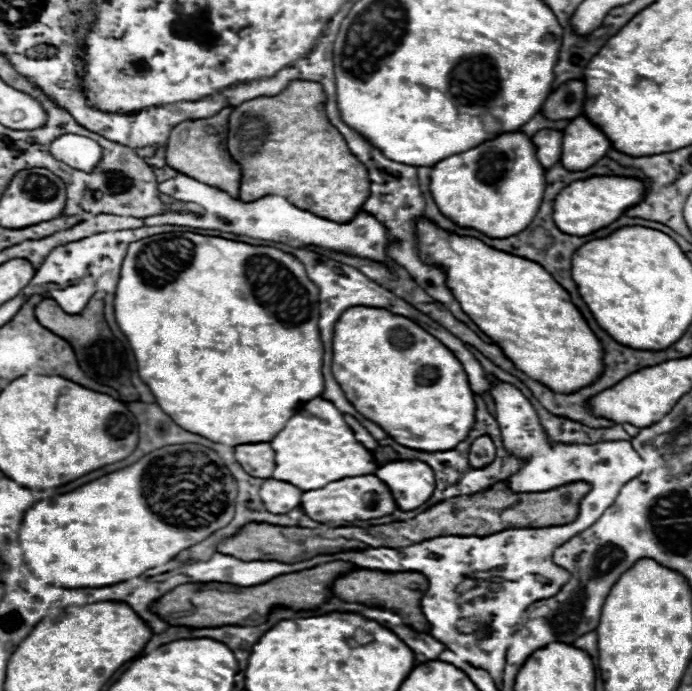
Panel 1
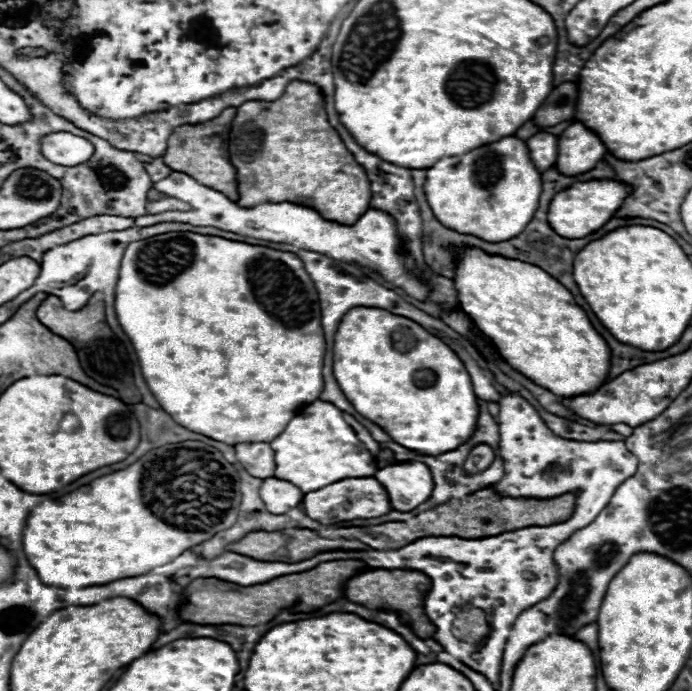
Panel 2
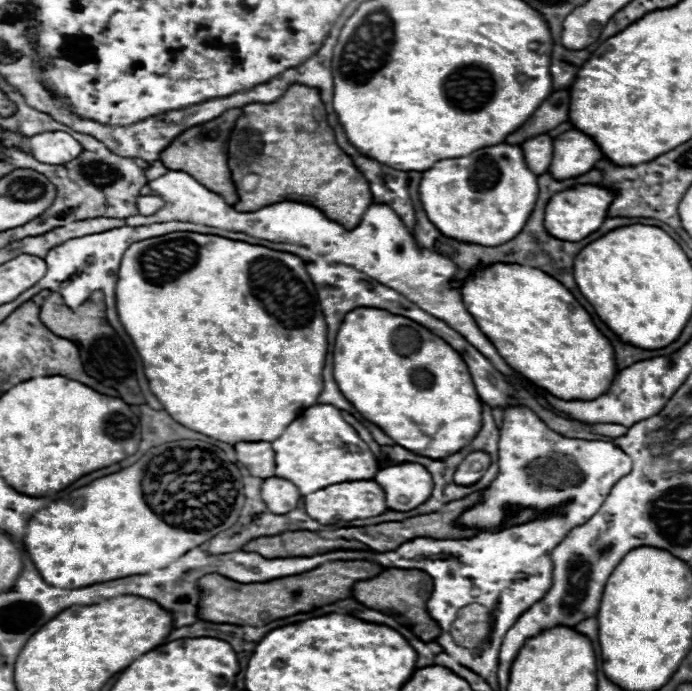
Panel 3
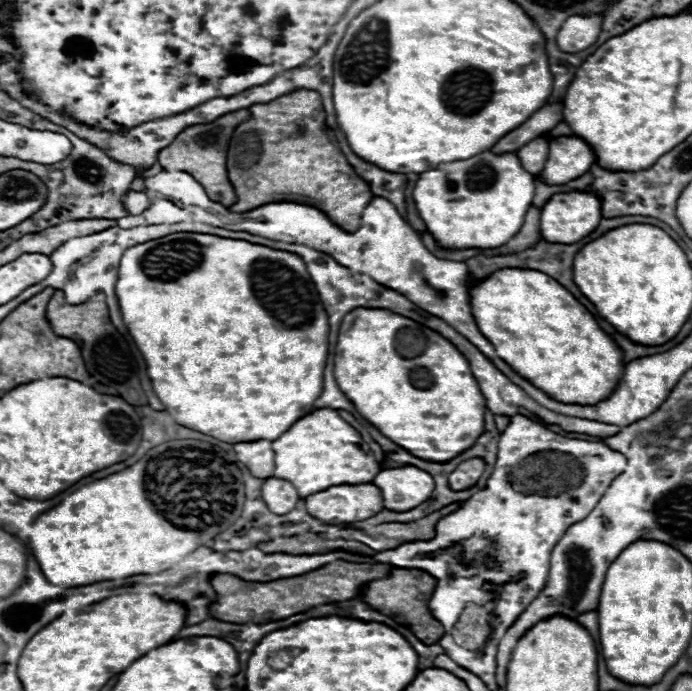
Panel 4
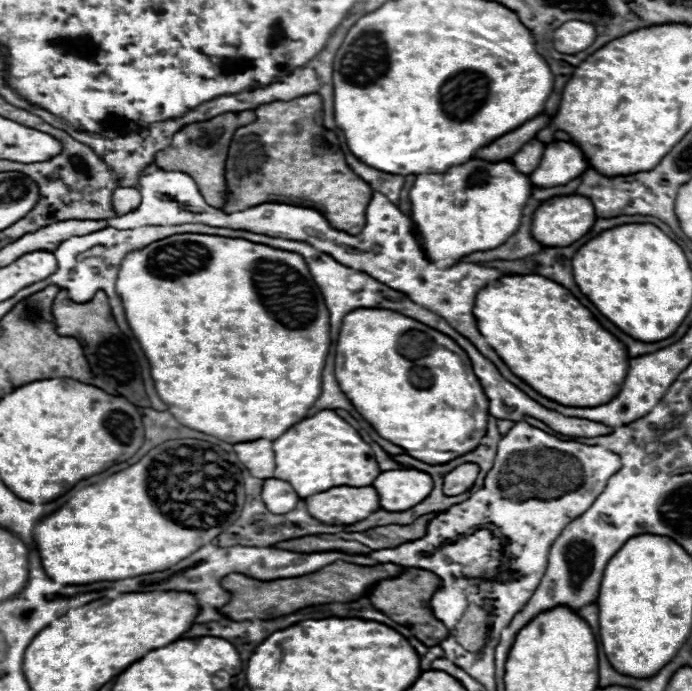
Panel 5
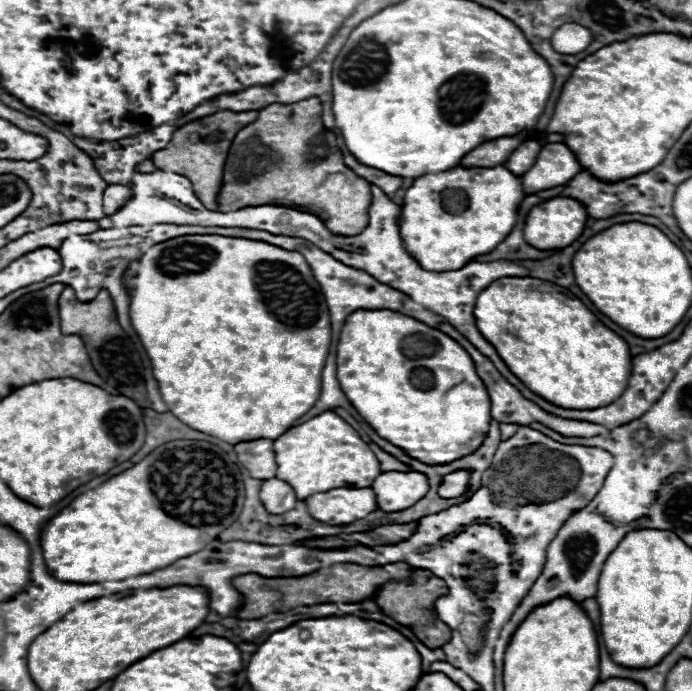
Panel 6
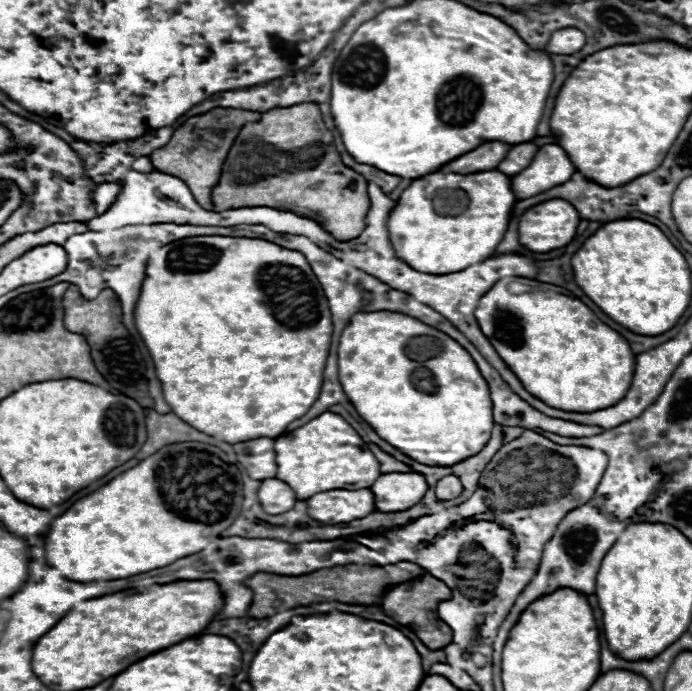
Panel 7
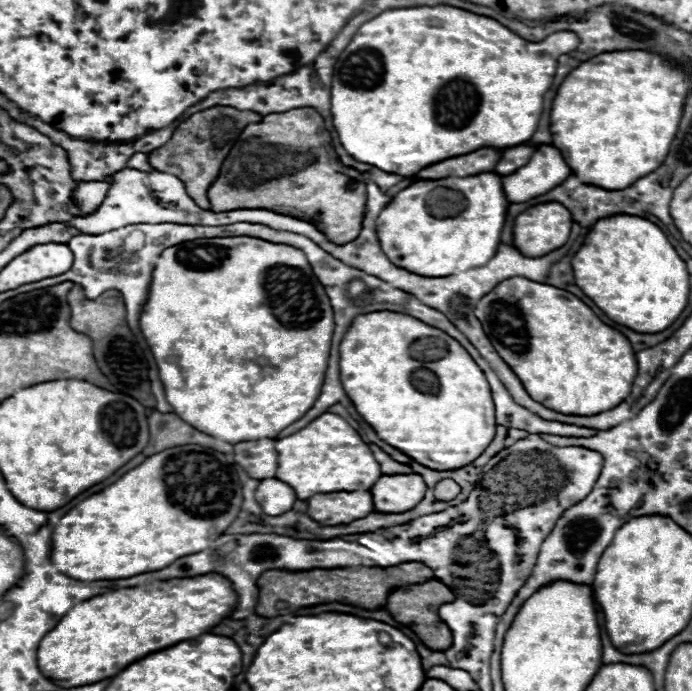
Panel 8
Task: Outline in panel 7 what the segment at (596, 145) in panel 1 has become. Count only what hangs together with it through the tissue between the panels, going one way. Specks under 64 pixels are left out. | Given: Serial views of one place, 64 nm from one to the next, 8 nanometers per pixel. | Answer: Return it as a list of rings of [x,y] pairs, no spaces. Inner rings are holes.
[[[546,144],[536,152],[532,164],[528,164],[524,172],[510,178],[512,192],[518,200],[526,200],[554,188],[556,184],[564,184],[574,172],[576,168],[568,160],[566,152],[556,144]]]

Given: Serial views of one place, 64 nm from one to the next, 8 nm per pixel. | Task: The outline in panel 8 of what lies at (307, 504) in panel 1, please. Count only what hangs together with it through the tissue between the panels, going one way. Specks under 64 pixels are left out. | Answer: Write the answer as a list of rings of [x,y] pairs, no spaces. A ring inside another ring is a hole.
[[[332,492],[308,500],[308,516],[324,526],[350,524],[374,512],[370,492]]]

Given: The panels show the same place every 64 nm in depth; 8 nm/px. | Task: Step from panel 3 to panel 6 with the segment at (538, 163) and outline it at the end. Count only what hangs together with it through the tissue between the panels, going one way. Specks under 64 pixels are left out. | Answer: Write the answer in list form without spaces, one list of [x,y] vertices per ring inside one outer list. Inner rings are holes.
[[[524,140],[510,154],[510,158],[504,162],[504,168],[508,168],[512,174],[520,176],[520,174],[524,174],[524,172],[528,172],[532,168],[532,164],[536,162],[538,152],[540,152],[540,144],[536,140]]]

